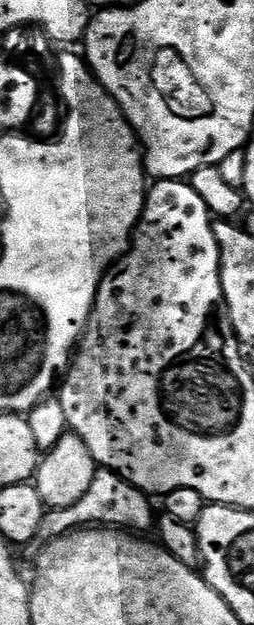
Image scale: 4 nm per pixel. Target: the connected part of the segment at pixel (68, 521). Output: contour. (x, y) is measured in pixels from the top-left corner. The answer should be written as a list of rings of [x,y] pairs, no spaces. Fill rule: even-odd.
[[[99,469],[95,473],[95,479],[91,481],[91,487],[87,489],[87,493],[83,493],[83,497],[79,497],[79,501],[75,501],[70,507],[62,507],[60,509],[46,510],[43,521],[39,525],[36,538],[41,541],[57,539],[60,535],[66,535],[67,532],[74,529],[84,529],[90,525],[104,525],[114,529],[124,529],[130,533],[145,533],[145,530],[152,528],[155,523],[155,515],[153,519],[153,507],[150,496],[144,491],[133,487],[123,477],[119,477],[114,471]]]

